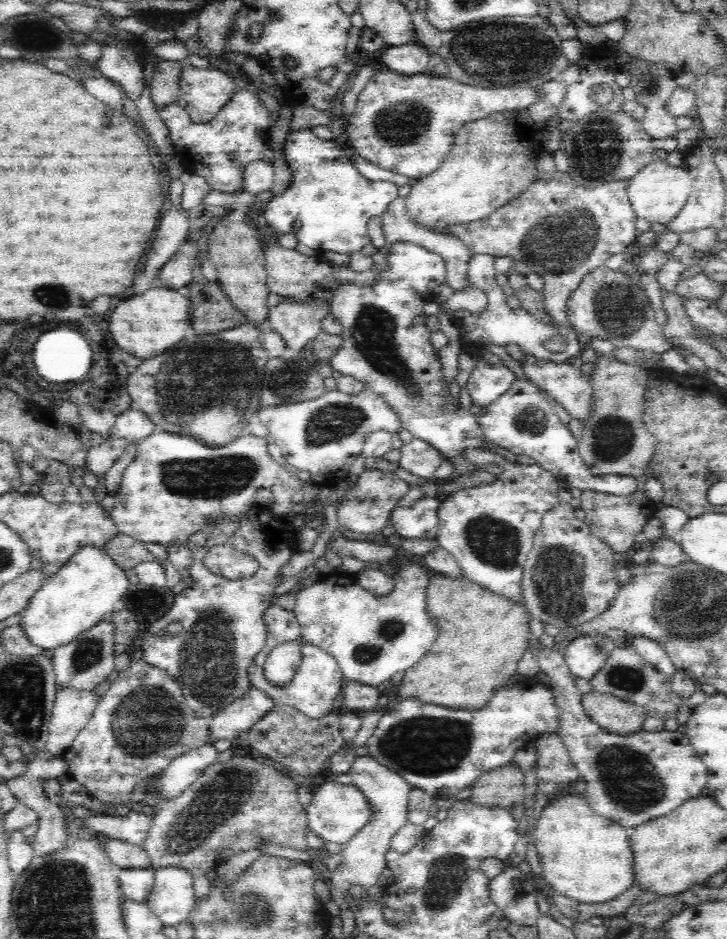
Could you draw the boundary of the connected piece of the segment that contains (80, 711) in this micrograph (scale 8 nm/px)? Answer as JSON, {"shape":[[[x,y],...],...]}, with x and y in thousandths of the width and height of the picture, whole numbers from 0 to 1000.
{"shape":[[[80,734],[76,740],[62,798],[72,805],[84,806],[127,765],[138,738],[131,735]]]}

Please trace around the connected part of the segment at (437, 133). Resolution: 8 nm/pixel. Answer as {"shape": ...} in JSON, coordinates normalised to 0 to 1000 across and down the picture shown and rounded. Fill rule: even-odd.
{"shape":[[[523,73],[523,76],[508,86],[502,94],[498,95],[492,104],[490,115],[484,124],[473,130],[475,136],[477,140],[475,151],[480,152],[480,155],[486,157],[488,161],[499,166],[503,170],[508,170],[508,174],[512,176],[519,176],[527,180],[534,180],[545,185],[556,186],[558,190],[563,190],[565,193],[574,193],[580,188],[594,185],[598,181],[607,178],[607,175],[611,175],[612,168],[619,162],[622,151],[627,141],[630,141],[641,131],[660,128],[674,124],[675,121],[693,118],[711,118],[713,116],[724,116],[740,101],[741,94],[656,94],[655,92],[642,92],[641,89],[634,89],[633,87],[626,87],[619,83],[612,81],[598,82],[590,78],[579,78],[569,80],[550,80],[541,76],[532,76],[530,73]]]}

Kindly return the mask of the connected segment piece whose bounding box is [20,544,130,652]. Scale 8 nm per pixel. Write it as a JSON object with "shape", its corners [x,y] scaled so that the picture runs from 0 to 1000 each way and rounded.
{"shape":[[[116,579],[76,610],[61,617],[61,621],[45,633],[41,641],[29,652],[29,666],[44,686],[73,692],[94,686],[113,673],[132,667],[146,655],[157,652],[173,633],[179,620],[171,606],[149,591],[143,584]]]}

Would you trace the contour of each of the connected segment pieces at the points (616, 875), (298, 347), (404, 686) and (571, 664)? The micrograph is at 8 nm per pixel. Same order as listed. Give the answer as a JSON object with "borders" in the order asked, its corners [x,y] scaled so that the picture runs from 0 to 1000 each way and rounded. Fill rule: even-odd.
{"borders":[[[[791,842],[751,857],[736,880],[735,899],[743,912],[744,935],[762,951],[809,965],[846,958],[873,940],[872,911],[864,884],[823,869]]],[[[391,319],[370,328],[366,347],[377,350],[391,361],[395,371],[411,379],[422,377],[428,362],[443,353],[443,341],[454,334],[455,319],[435,319],[435,322],[424,322],[424,324]]],[[[608,612],[590,618],[589,652],[604,667],[602,679],[583,703],[554,716],[547,745],[575,744],[627,756],[657,756],[680,735],[710,717],[714,703],[730,681],[728,654],[711,639],[670,628],[662,622],[633,613]]],[[[790,677],[780,686],[774,700],[787,720],[813,725],[828,714],[846,690],[847,687],[836,677]]]]}

